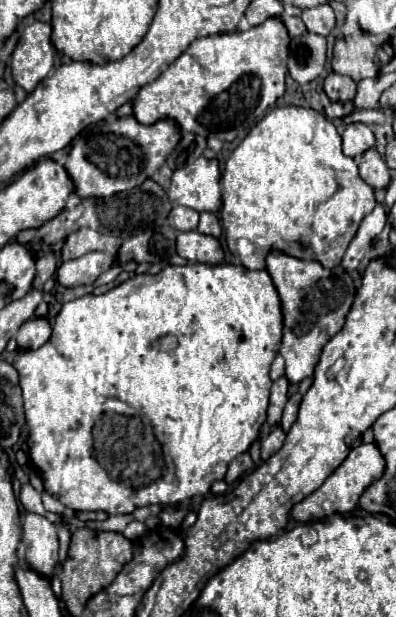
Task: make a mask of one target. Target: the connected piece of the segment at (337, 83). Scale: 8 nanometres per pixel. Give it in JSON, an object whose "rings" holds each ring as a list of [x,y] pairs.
{"rings":[[[330,72],[324,78],[324,92],[332,102],[348,102],[354,98],[356,82],[338,72]]]}

